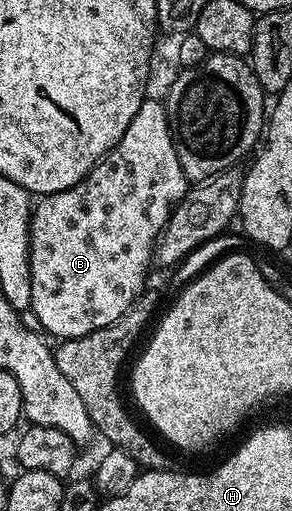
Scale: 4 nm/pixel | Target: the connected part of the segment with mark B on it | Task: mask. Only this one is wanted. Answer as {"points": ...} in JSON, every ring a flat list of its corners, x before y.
{"points":[[143,100,140,111,136,111,136,115,132,115,132,123,128,123,128,131,124,131,124,135,118,140,116,147,110,149,109,153,95,165,92,172,84,180,59,193,45,194,39,200,42,202,39,205,37,202,33,206,30,215,30,282,32,283,32,299,30,300,29,312,34,313,35,319,43,325,41,328,51,338,53,338,52,336,58,337,57,339,83,337,100,327,108,327,108,323,120,319,120,315,124,315,124,311,128,311,130,306,142,296,147,288,146,272,149,271,150,265,152,266,154,261,154,245,158,241,158,236,162,233,162,228,168,223,170,212,178,206,178,201,185,195,188,188,186,176,180,167,180,159,176,155,174,140,170,137,170,124,168,123,165,104,161,100,150,100]]}

